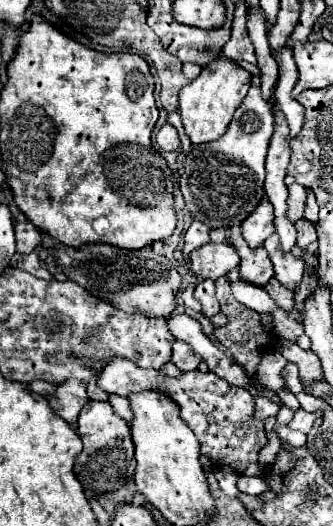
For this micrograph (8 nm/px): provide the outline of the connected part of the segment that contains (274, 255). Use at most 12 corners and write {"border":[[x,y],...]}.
{"border":[[276,234],[264,242],[274,278],[298,290],[304,258],[276,250]]}

